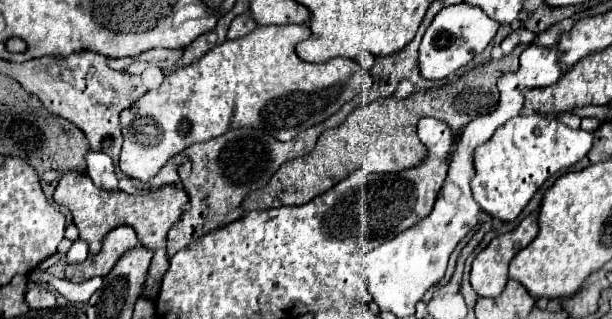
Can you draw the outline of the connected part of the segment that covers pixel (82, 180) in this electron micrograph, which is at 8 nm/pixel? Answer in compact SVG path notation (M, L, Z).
M66 172L54 192L54 200L56 204L66 206L72 216L74 216L74 224L80 230L80 238L88 242L90 246L90 254L98 254L102 248L102 240L104 236L122 224L128 224L136 230L138 240L146 246L154 250L154 258L150 264L150 272L146 278L146 300L154 302L158 298L160 292L160 282L162 276L168 272L168 254L166 254L166 234L172 228L172 224L180 218L182 214L182 206L188 202L188 196L182 188L176 186L162 186L158 190L152 190L150 196L148 194L126 194L122 190L104 190L98 188L88 174L80 174L80 172Z

